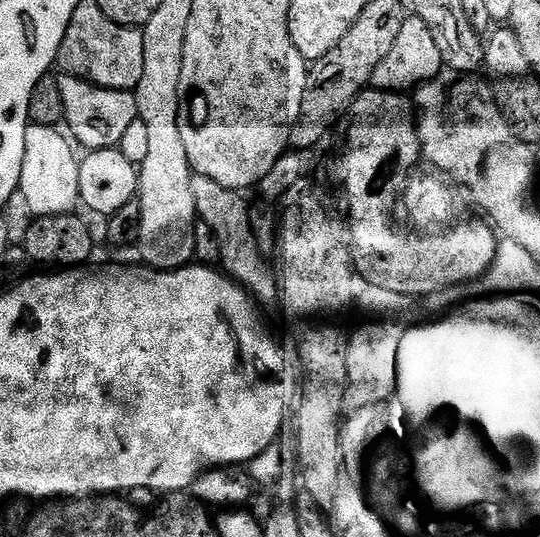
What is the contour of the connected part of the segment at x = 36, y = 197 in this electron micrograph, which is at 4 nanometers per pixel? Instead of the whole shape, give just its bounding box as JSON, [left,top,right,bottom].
[19,124,81,216]

